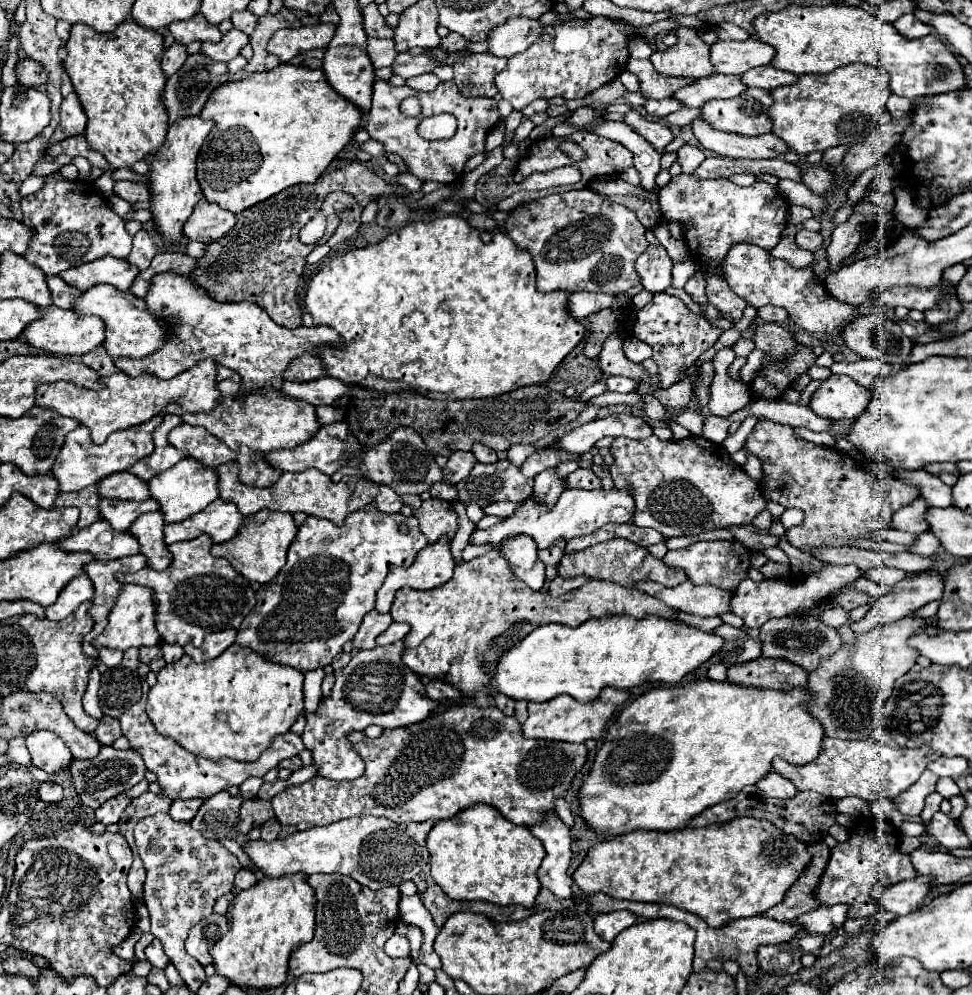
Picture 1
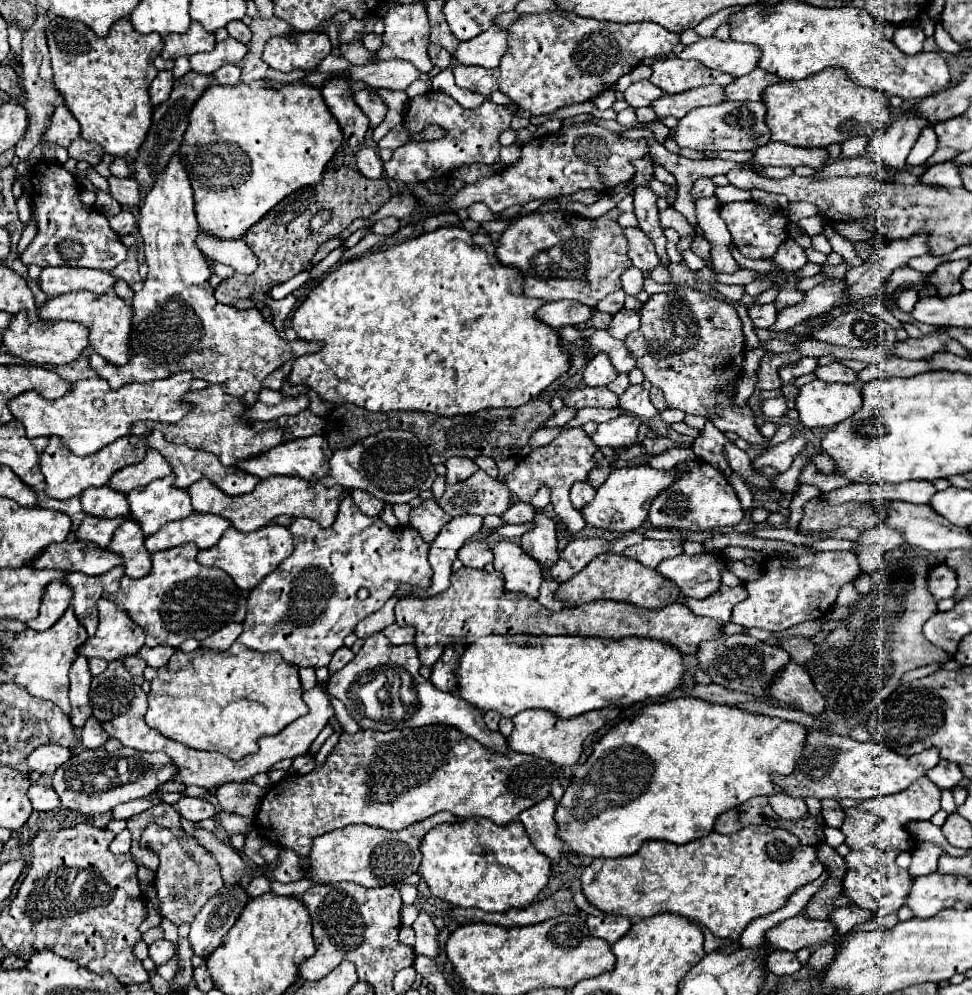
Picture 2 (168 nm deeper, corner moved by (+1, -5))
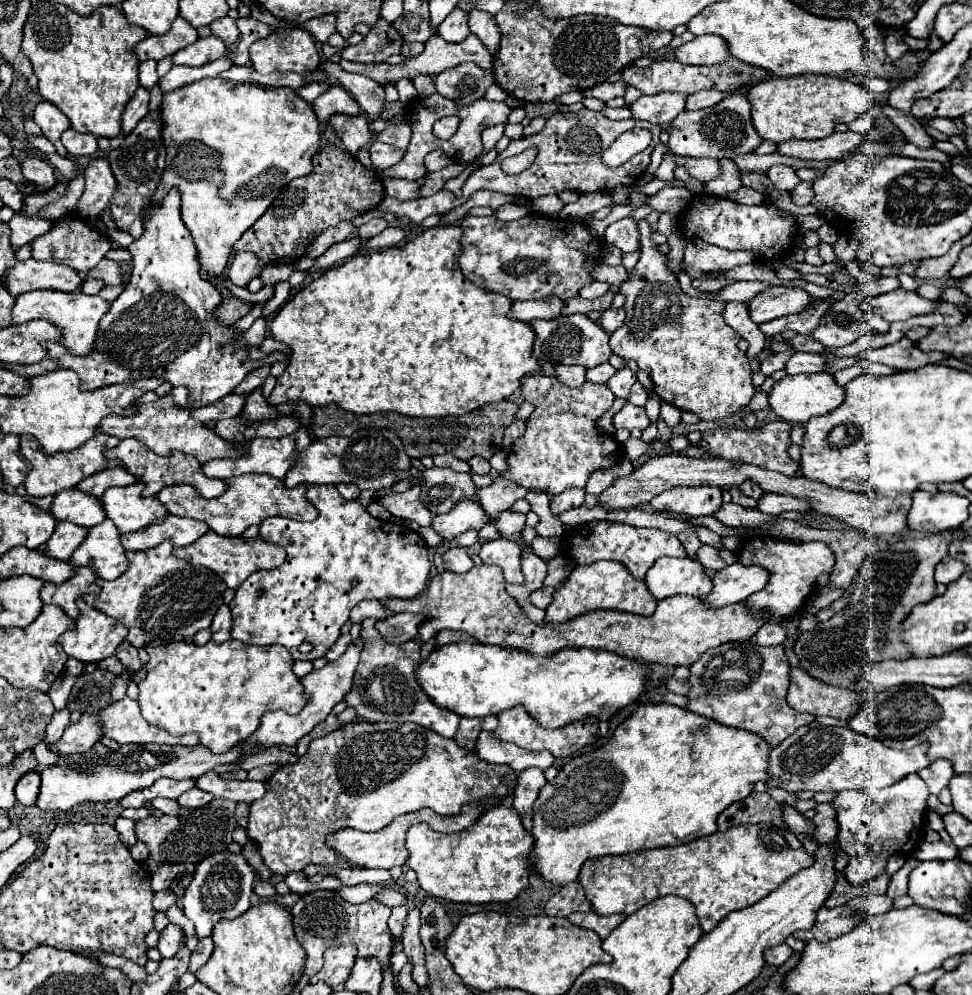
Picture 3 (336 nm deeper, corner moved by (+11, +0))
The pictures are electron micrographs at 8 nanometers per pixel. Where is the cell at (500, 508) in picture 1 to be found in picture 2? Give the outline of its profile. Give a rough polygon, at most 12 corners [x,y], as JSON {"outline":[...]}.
{"outline":[[514,502],[504,516],[506,524],[526,524],[534,516],[532,504]]}

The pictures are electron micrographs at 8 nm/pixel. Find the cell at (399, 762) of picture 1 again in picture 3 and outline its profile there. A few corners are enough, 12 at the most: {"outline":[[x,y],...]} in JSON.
{"outline":[[348,723],[266,781],[272,873],[326,835],[506,797],[516,771],[416,723]]}

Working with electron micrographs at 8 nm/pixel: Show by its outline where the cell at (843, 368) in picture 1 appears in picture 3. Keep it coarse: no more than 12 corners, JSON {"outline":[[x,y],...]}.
{"outline":[[794,353],[786,373],[820,373],[824,357],[818,353]]}

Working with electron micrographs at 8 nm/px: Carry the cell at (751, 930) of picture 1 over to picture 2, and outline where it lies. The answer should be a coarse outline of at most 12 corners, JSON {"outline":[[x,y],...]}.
{"outline":[[794,916],[766,932],[774,950],[798,952],[836,934],[828,920]]}

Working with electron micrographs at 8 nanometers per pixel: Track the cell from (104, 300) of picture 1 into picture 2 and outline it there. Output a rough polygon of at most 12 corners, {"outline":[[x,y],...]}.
{"outline":[[72,292],[40,318],[74,320],[90,346],[122,366],[130,358],[132,308],[114,292]]}

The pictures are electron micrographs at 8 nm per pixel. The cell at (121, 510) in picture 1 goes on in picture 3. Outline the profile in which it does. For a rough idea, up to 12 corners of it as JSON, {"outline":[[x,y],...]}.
{"outline":[[58,523],[44,551],[66,561],[84,541],[86,527]]}

